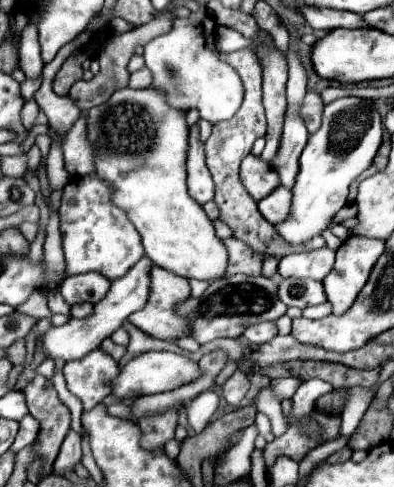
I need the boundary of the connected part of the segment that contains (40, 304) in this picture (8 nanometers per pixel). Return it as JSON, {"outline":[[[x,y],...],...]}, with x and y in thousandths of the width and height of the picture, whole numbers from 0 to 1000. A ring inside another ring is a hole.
{"outline":[[[89,598],[63,622],[53,622],[53,626],[43,630],[43,639],[58,643],[58,647],[94,651],[94,655],[104,655],[104,651],[129,651],[129,639],[119,634],[119,610],[114,610],[109,598]]]}

